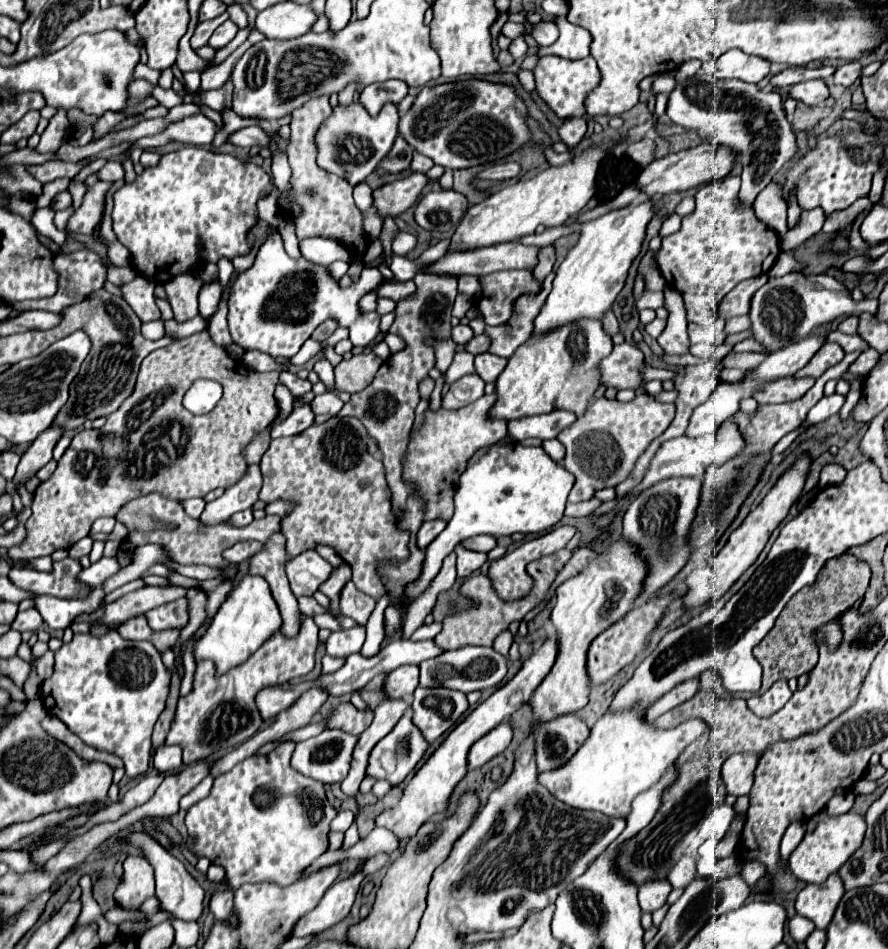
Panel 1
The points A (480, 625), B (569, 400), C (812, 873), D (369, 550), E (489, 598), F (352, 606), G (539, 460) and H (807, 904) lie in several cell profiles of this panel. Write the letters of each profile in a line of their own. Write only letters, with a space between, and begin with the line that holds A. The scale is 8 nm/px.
A E
B
C
D
F
G
H

